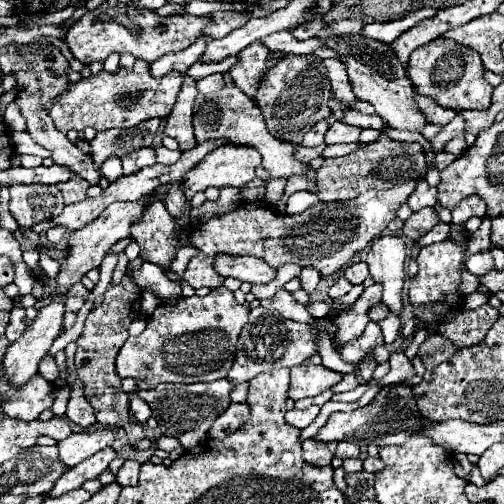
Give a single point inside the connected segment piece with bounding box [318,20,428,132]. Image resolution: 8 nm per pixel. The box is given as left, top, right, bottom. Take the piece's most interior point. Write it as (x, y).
(376, 75)

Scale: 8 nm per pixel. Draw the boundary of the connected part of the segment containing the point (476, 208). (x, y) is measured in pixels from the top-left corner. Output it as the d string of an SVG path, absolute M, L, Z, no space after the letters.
M468 196L460 202L460 206L456 206L456 210L452 212L452 222L454 224L464 224L468 218L472 216L484 216L484 200L482 198L476 198L476 196Z

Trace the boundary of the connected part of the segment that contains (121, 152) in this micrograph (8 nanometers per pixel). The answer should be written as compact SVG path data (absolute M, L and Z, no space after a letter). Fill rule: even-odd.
M160 118L142 122L140 126L134 126L132 130L120 130L112 128L106 132L98 132L94 140L88 140L90 146L90 158L100 168L110 156L128 156L132 150L138 150L142 146L152 146L154 136L158 132Z

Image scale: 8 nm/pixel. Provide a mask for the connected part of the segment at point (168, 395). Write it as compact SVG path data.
M228 378L216 382L196 382L196 384L160 384L152 390L140 390L140 398L152 408L152 416L158 420L158 428L166 436L174 436L186 450L200 444L212 422L230 406L230 390L234 382Z

